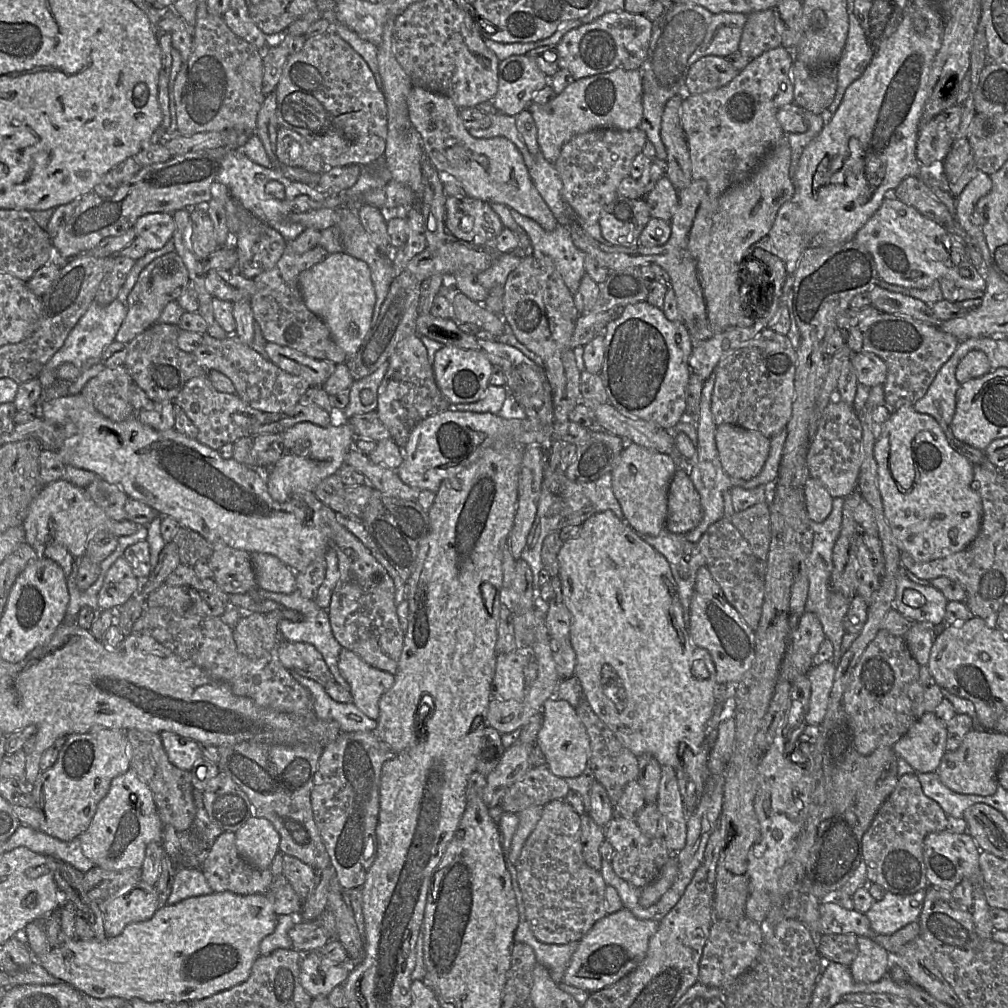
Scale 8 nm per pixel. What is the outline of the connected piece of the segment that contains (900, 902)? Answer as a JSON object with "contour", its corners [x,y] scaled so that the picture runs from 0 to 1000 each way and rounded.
{"contour":[[[912,883],[903,888],[892,888],[879,885],[873,894],[868,894],[860,906],[864,921],[871,927],[884,928],[904,915],[912,914],[919,883]]]}

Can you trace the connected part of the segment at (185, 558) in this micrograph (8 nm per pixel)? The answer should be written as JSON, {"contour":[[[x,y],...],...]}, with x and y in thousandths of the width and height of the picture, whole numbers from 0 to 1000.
{"contour":[[[179,523],[171,538],[176,541],[182,561],[192,562],[198,555],[207,555],[211,549],[211,541],[187,524]]]}

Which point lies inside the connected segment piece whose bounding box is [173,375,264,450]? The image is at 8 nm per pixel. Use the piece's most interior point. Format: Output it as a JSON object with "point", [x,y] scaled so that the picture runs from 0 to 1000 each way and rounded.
{"point":[219,415]}

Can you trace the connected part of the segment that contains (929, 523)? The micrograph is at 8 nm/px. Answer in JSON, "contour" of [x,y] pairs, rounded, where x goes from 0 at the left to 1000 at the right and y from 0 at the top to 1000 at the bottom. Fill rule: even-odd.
{"contour":[[[897,402],[885,408],[883,414],[877,419],[874,430],[868,438],[867,454],[870,459],[870,480],[874,490],[878,515],[893,547],[900,548],[909,557],[922,558],[952,548],[967,535],[973,521],[974,497],[966,483],[965,460],[942,442],[937,429],[925,413],[910,409],[906,402]]]}

